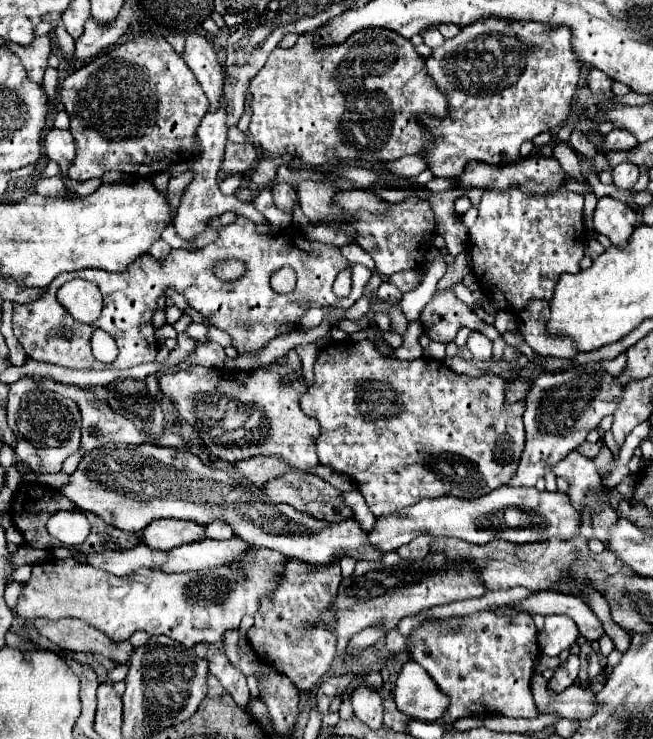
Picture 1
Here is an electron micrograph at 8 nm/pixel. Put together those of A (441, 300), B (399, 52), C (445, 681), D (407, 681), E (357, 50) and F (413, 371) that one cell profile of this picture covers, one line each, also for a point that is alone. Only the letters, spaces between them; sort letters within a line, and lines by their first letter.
A
B E
C
D
F

